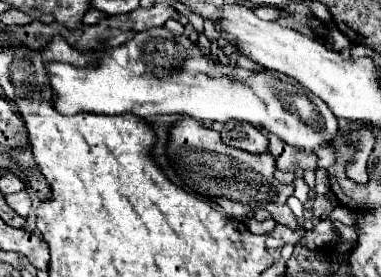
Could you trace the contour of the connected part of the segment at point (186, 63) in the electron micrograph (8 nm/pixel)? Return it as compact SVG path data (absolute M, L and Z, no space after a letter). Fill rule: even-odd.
M155 26L135 32L135 36L119 48L109 48L109 52L103 54L101 64L95 68L79 70L63 62L51 62L47 72L53 88L53 104L61 114L93 112L113 116L131 112L141 118L181 114L207 126L227 120L249 122L303 152L331 146L333 138L339 134L339 120L325 104L317 108L321 116L319 128L313 128L285 110L277 96L277 72L263 68L253 70L245 80L233 80L225 76L221 60L213 60L211 54L205 58L203 52L193 52L191 48L193 42L187 36L173 36L165 26ZM107 56L113 62L107 62Z

